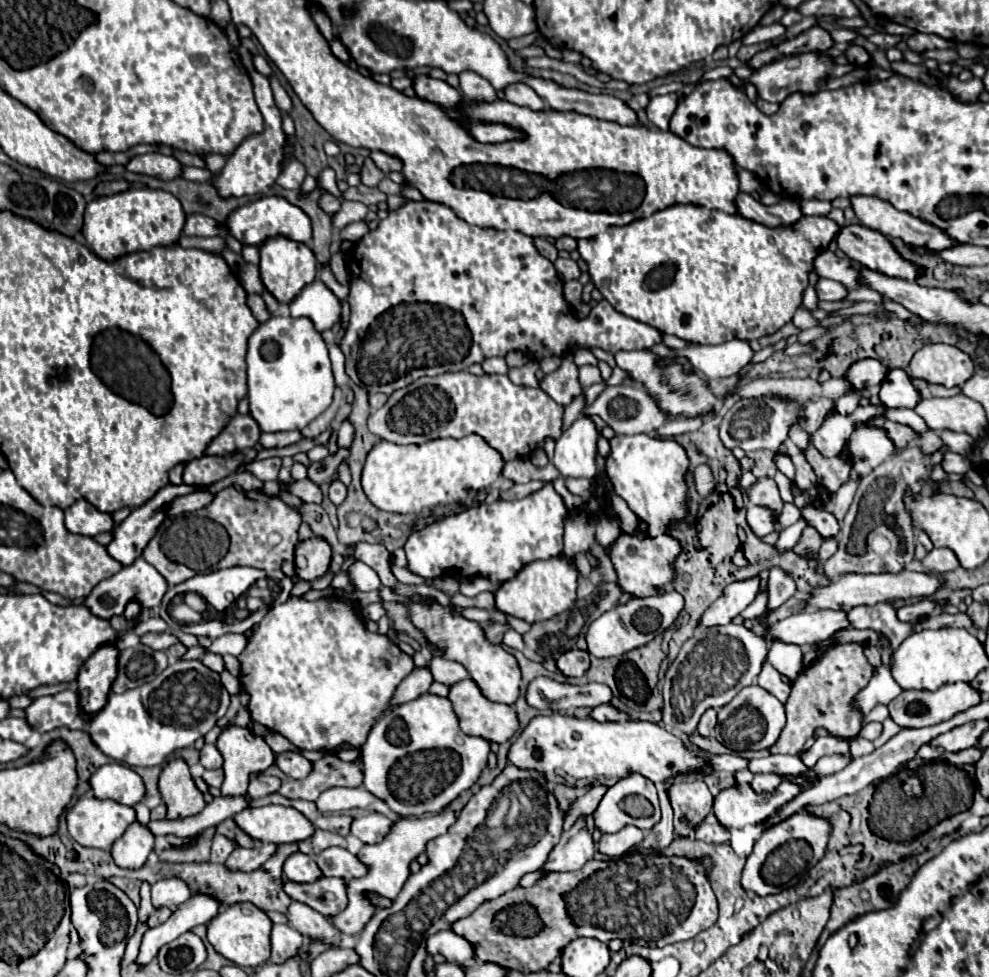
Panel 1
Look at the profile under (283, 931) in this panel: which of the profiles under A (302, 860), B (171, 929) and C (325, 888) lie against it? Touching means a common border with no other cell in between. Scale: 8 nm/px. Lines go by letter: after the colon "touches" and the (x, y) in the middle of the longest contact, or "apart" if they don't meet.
A: apart
B: apart
C: apart

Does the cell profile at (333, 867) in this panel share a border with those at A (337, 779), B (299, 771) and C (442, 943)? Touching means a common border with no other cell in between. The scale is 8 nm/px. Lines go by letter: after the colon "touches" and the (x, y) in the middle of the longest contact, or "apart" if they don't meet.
A: apart
B: apart
C: apart

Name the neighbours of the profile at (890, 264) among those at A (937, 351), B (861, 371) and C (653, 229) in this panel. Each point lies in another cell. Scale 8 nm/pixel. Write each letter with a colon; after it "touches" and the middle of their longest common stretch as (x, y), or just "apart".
A: apart
B: apart
C: touches (837, 235)

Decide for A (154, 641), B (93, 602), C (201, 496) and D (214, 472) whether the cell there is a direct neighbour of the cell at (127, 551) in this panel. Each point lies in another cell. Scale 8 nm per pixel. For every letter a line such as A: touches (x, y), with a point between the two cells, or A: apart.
A: apart
B: touches (133, 561)
C: touches (174, 499)
D: touches (189, 485)

